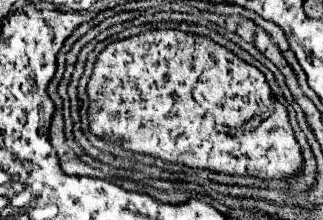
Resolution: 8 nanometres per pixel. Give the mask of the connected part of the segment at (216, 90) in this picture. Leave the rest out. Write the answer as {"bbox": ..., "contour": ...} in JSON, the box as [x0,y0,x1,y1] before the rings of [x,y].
{"bbox":[87,30,303,178],"contour":[[[153,30],[111,42],[97,56],[87,94],[91,132],[123,148],[193,168],[211,168],[241,176],[253,174],[259,178],[291,178],[303,166],[287,110],[275,100],[265,76],[205,36],[179,30]]]}

